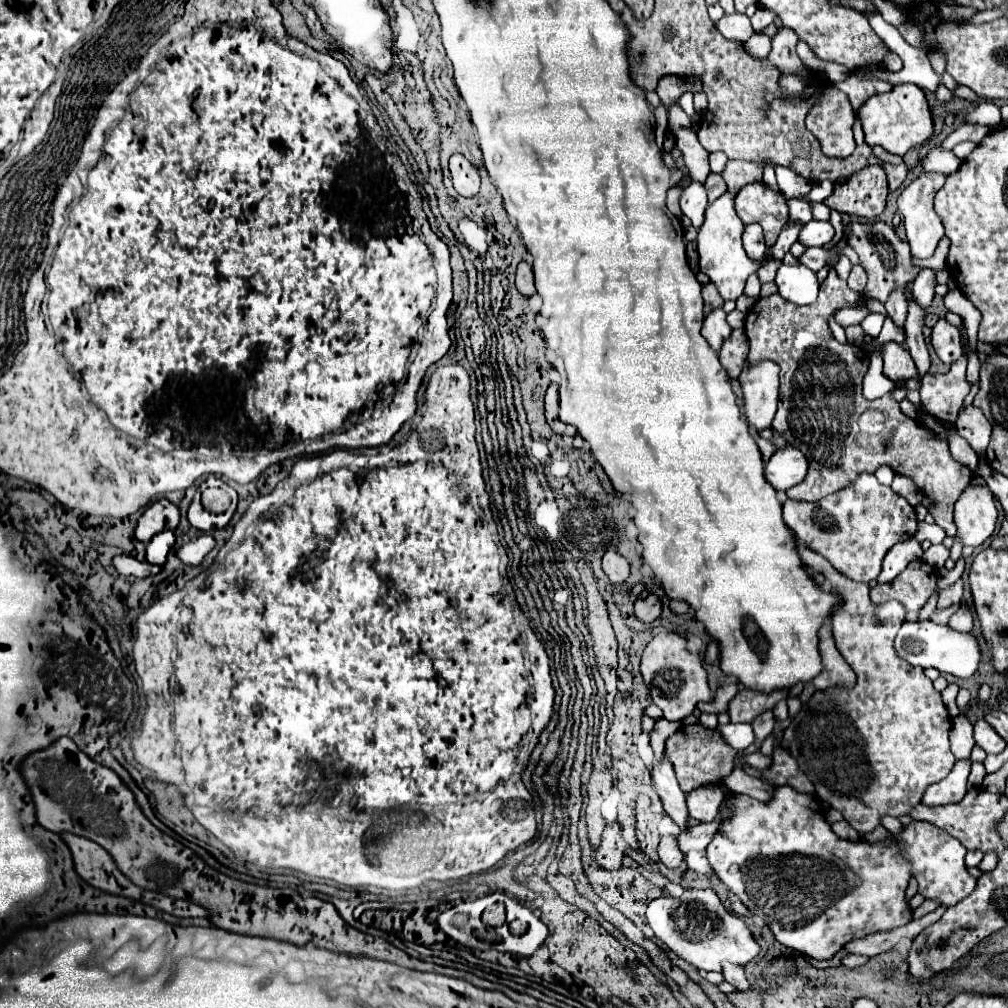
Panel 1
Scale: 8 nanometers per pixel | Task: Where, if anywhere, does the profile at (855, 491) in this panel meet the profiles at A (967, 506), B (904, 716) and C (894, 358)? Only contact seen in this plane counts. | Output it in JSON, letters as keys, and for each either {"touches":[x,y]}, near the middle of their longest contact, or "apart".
{"A":"apart","B":{"touches":[828,561]},"C":"apart"}

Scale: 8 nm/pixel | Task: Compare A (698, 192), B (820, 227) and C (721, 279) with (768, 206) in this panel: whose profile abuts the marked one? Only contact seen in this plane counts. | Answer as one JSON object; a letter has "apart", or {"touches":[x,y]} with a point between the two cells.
{"A":"apart","B":"apart","C":{"touches":[736,211]}}

